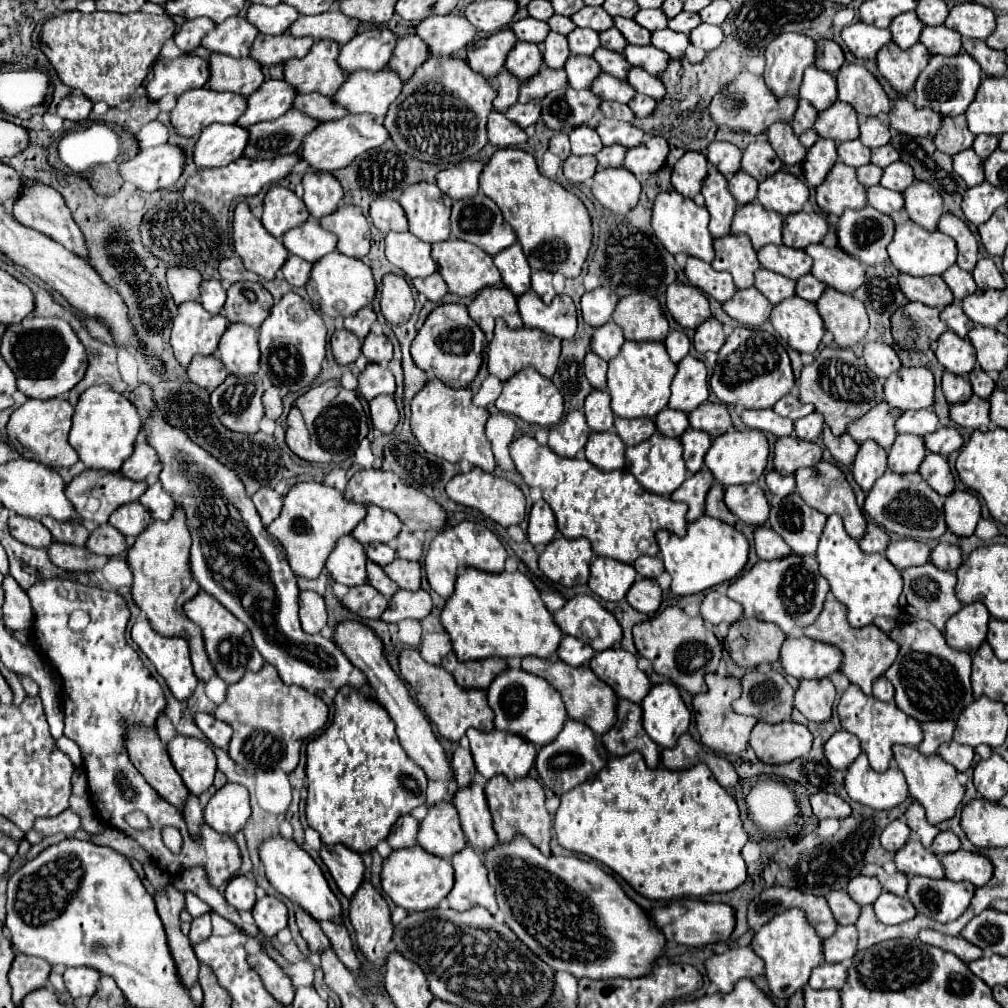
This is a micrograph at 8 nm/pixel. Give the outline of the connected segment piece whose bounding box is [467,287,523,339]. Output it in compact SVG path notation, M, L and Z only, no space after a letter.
M485 287L479 291L479 295L473 299L473 303L467 307L473 321L479 323L487 339L493 337L495 317L505 319L505 323L511 329L523 327L523 321L517 311L517 297L509 293L505 287Z

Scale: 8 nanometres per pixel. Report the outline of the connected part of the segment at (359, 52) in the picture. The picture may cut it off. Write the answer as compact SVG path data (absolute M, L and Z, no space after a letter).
M373 27L369 31L363 31L355 35L349 43L341 47L339 53L339 67L345 69L345 73L353 73L359 69L367 71L381 71L387 67L393 47L397 45L397 35L387 27Z

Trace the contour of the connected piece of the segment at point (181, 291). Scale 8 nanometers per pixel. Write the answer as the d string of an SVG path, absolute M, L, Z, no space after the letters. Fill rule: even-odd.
M169 267L167 269L167 285L175 299L175 303L197 301L199 299L199 285L201 273L193 267Z

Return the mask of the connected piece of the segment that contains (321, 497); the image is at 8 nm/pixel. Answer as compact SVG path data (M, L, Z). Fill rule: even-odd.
M305 481L291 487L291 491L283 499L281 515L267 527L267 531L283 545L291 569L297 575L315 579L325 567L325 561L335 549L339 537L349 535L363 517L365 505L347 501L345 491L319 481Z

